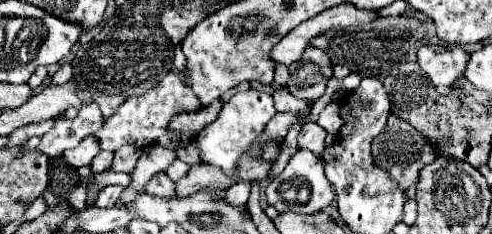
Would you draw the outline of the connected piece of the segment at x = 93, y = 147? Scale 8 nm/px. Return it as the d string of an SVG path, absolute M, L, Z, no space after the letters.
M86 137L84 141L80 141L76 147L66 149L64 151L64 159L72 165L72 167L82 167L82 165L90 165L90 161L98 155L98 141L94 141L94 137Z

